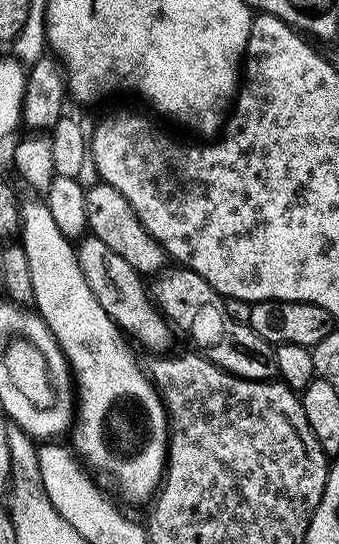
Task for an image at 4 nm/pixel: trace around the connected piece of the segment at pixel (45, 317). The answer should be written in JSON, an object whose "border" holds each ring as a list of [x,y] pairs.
{"border":[[[23,199],[20,204],[20,243],[24,254],[28,254],[28,267],[32,273],[33,307],[36,309],[38,315],[41,316],[42,321],[52,330],[52,334],[56,338],[58,345],[62,347],[62,352],[66,355],[66,360],[70,363],[70,370],[74,374],[74,383],[76,385],[76,419],[72,425],[72,437],[74,436],[74,444],[72,443],[73,451],[77,453],[81,463],[87,469],[93,470],[92,468],[95,468],[96,471],[103,472],[106,476],[111,476],[114,479],[115,486],[122,491],[122,496],[128,503],[138,504],[141,500],[146,499],[146,501],[149,501],[157,493],[166,470],[166,448],[170,445],[170,418],[166,407],[162,405],[162,398],[159,396],[154,383],[150,381],[149,375],[144,371],[143,365],[142,368],[138,365],[138,360],[134,357],[133,352],[135,349],[128,343],[122,329],[118,327],[115,320],[108,318],[108,314],[104,314],[104,306],[100,306],[100,302],[96,302],[96,294],[92,294],[92,289],[88,286],[88,282],[80,270],[78,254],[71,237],[63,234],[60,226],[56,226],[56,221],[52,218],[52,210],[48,210],[45,199],[30,199],[34,200]]]}

